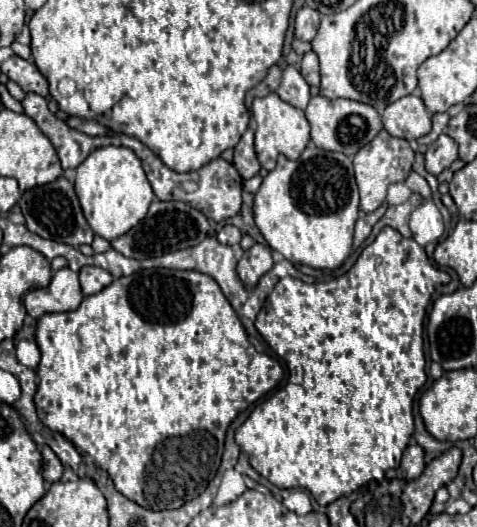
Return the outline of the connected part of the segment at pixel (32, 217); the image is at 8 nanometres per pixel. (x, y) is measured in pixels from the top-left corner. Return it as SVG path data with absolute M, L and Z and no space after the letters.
M62 175L58 177L56 181L52 183L46 183L46 185L40 185L40 187L34 187L30 191L24 191L20 201L18 201L20 209L22 209L22 215L26 219L26 227L44 237L44 239L52 239L52 241L60 241L60 243L68 243L72 247L80 247L84 243L92 243L92 229L88 227L84 215L82 215L82 209L80 209L80 203L78 203L78 197L74 193L74 185Z

